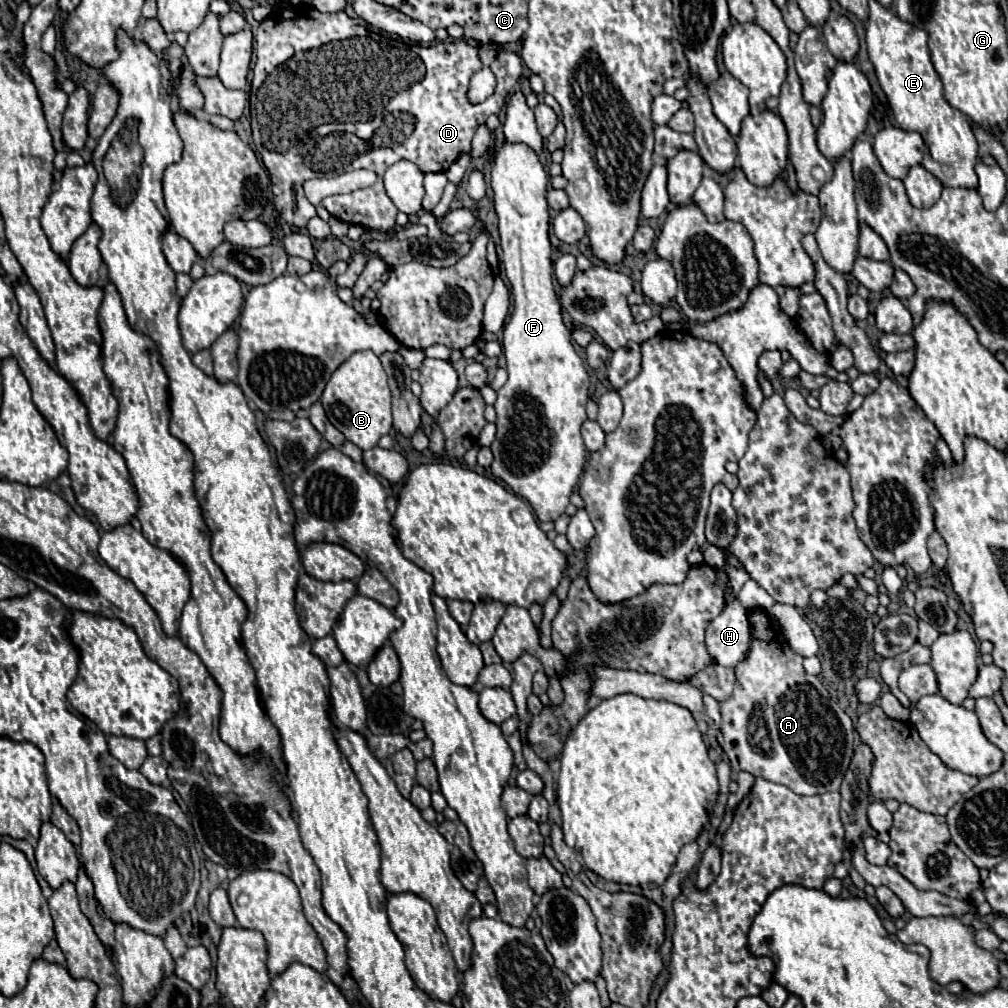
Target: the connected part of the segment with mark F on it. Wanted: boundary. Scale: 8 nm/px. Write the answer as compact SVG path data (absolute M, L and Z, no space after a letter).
M504 142L498 148L494 168L492 168L492 190L494 206L498 214L500 246L504 252L504 268L508 282L512 286L514 310L504 326L502 350L506 358L508 380L496 392L496 438L490 446L494 460L490 470L496 478L502 478L518 496L528 500L540 522L556 520L564 514L570 504L570 496L580 480L586 462L586 448L580 436L582 422L586 420L586 402L590 390L590 376L584 368L582 358L572 346L570 328L564 324L562 306L552 284L552 246L548 238L550 214L546 202L548 176L538 160L538 156L524 144Z

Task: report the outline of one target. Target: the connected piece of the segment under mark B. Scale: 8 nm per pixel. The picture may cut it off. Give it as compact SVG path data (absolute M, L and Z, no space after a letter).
M354 352L346 362L342 362L336 372L330 376L324 392L322 406L328 420L354 442L358 448L374 448L380 436L392 430L392 412L390 412L390 388L386 382L386 372L382 370L380 358L370 352Z

